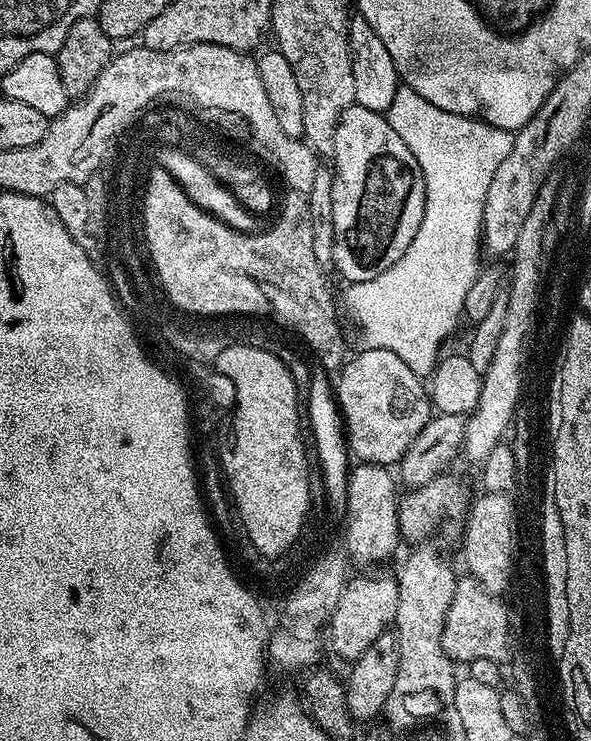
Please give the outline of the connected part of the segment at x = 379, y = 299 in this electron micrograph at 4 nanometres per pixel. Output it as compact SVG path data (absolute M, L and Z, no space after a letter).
M401 86L396 91L394 102L390 102L386 115L390 126L394 126L394 134L398 134L398 138L410 146L410 154L414 154L414 158L418 158L418 166L422 166L422 178L426 186L424 213L418 234L414 234L402 258L398 258L394 266L382 270L378 278L357 284L349 283L344 292L344 304L353 322L360 327L364 348L394 350L394 354L403 358L416 376L424 378L438 363L440 343L451 334L456 323L461 323L466 294L482 268L480 227L486 190L490 186L490 178L494 178L494 170L498 170L498 162L510 154L513 133L490 126L485 120L477 120L474 116L438 110L438 106L426 102L422 94L407 86Z

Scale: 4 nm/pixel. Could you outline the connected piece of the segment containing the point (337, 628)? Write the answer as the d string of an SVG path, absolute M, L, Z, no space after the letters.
M395 575L356 576L345 584L338 598L338 606L332 611L326 627L332 635L332 648L345 662L358 659L383 632L389 631L396 623L398 610L398 586Z

